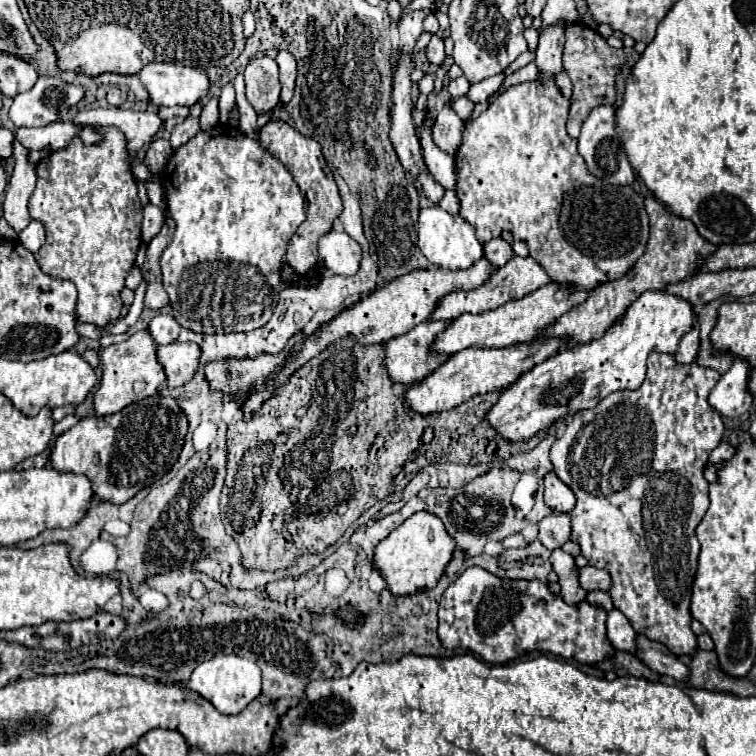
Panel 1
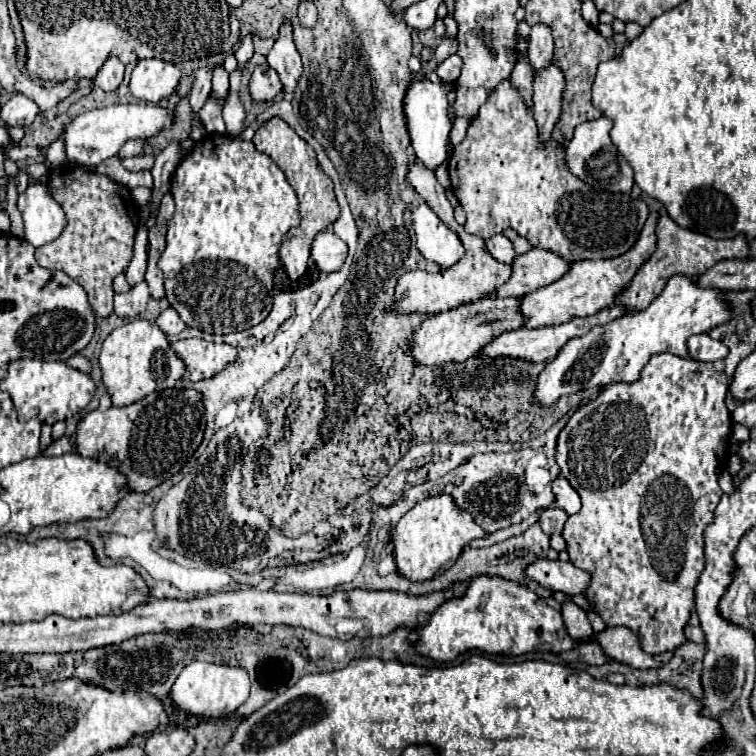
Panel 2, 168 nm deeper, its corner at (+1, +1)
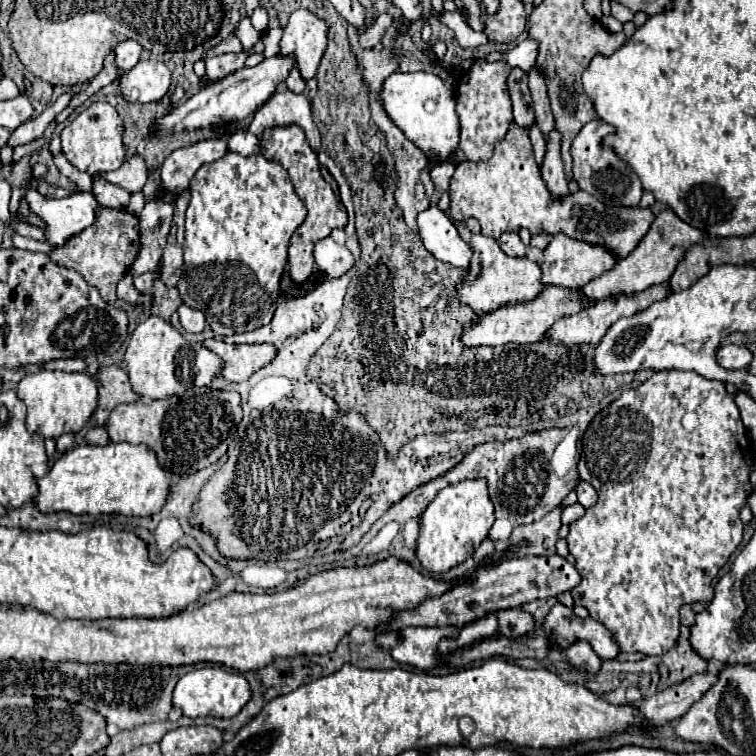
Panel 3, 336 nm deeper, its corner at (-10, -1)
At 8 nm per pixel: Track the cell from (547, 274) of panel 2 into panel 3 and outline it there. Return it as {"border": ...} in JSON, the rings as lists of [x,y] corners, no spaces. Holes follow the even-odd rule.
{"border":[[[557,233],[547,245],[545,261],[541,263],[543,283],[559,287],[583,287],[595,277],[603,275],[605,271],[611,271],[617,265],[617,261],[619,257],[615,257],[615,253],[611,253],[609,249],[603,249],[603,245],[587,245],[585,241],[575,241],[565,233]]]}

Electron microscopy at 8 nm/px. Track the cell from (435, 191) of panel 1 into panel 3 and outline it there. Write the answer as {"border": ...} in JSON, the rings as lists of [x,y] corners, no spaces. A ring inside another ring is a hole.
{"border":[[[455,221],[461,237],[469,243],[473,249],[471,269],[467,277],[457,285],[457,293],[461,303],[469,305],[473,311],[485,311],[487,309],[499,309],[499,305],[511,305],[511,301],[533,301],[539,297],[539,293],[545,289],[541,281],[541,269],[535,261],[529,261],[527,257],[509,257],[501,251],[495,239],[485,235],[471,233],[465,223]]]}

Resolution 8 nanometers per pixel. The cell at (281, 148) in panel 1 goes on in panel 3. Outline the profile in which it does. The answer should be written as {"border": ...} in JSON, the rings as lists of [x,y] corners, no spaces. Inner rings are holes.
{"border":[[[289,125],[289,127],[265,129],[265,133],[261,137],[261,153],[267,159],[283,165],[289,171],[289,179],[295,187],[295,193],[299,195],[299,199],[307,207],[305,221],[289,239],[289,275],[295,283],[303,283],[313,271],[313,263],[315,263],[313,261],[313,243],[325,239],[335,227],[345,227],[347,225],[347,211],[345,211],[343,203],[339,201],[339,197],[333,193],[331,183],[325,181],[325,177],[321,173],[321,165],[317,161],[317,153],[309,147],[301,127]]]}

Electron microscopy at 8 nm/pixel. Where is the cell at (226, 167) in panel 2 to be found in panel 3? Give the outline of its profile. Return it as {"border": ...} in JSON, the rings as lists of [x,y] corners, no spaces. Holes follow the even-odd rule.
{"border":[[[229,151],[219,161],[213,161],[213,163],[203,165],[195,173],[195,177],[191,181],[191,201],[189,201],[189,207],[187,207],[187,213],[185,213],[185,243],[183,243],[185,263],[183,263],[183,277],[177,283],[177,289],[179,289],[179,295],[181,295],[183,303],[189,305],[189,307],[193,307],[193,309],[203,311],[205,313],[205,319],[207,319],[207,325],[213,329],[215,335],[245,333],[245,331],[253,331],[253,329],[259,329],[259,327],[267,325],[271,321],[275,309],[277,309],[279,279],[281,279],[281,273],[283,273],[285,263],[287,263],[287,243],[289,243],[293,231],[305,221],[305,217],[307,217],[307,209],[301,203],[301,199],[297,197],[297,193],[295,193],[295,189],[293,189],[293,185],[289,181],[287,171],[279,163],[265,159],[261,153],[257,153],[253,157],[243,157],[239,153]]]}

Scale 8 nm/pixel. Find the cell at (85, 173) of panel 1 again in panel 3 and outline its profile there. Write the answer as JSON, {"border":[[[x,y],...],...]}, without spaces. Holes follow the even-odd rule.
{"border":[[[101,207],[97,213],[97,223],[93,227],[87,227],[79,235],[73,235],[63,247],[55,249],[49,257],[55,263],[59,263],[61,267],[69,267],[69,269],[75,269],[77,273],[81,273],[87,279],[87,283],[97,287],[101,297],[113,305],[117,299],[117,295],[115,295],[117,281],[133,265],[137,251],[139,251],[139,245],[141,243],[139,243],[139,221],[137,221],[137,217],[127,213],[127,211]]]}

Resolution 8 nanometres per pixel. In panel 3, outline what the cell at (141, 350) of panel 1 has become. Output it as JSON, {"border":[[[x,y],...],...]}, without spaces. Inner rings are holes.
{"border":[[[149,315],[143,323],[137,325],[127,347],[125,361],[131,385],[145,401],[167,399],[171,395],[187,391],[193,385],[209,385],[219,375],[219,369],[223,365],[219,355],[203,347],[203,343],[189,343],[179,329],[157,315]]]}

